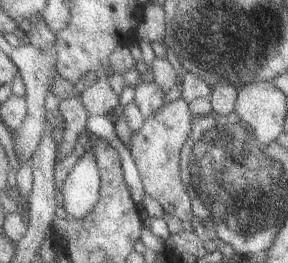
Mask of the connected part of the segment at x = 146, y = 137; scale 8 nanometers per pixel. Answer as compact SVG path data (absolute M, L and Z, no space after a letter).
M182 97L165 103L143 120L141 128L134 132L129 146L145 192L160 203L164 211L181 221L192 221L197 215L180 167L180 154L191 134L194 117L190 104Z

